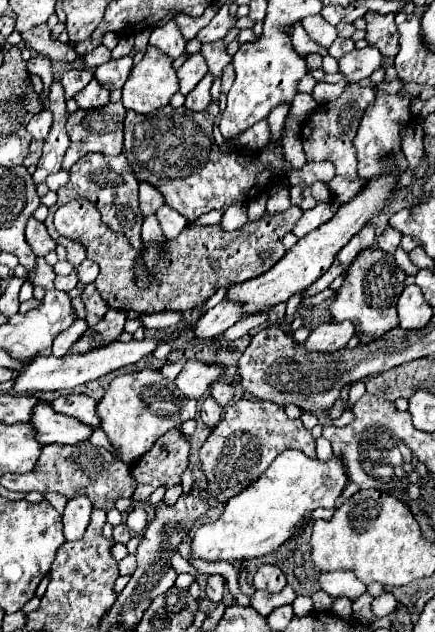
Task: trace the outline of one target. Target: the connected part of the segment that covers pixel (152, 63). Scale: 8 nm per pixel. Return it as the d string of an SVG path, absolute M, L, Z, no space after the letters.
M149 47L145 57L135 65L135 69L131 71L131 77L123 85L123 105L125 105L125 109L147 115L163 105L167 105L171 95L177 89L179 89L179 83L177 83L177 75L173 69L173 61L167 59L167 55L163 55L163 51L159 51L157 47Z

